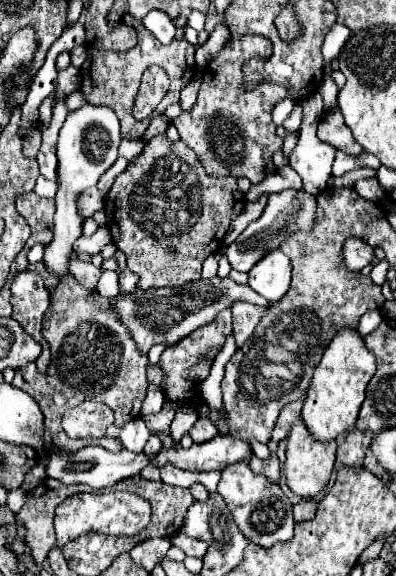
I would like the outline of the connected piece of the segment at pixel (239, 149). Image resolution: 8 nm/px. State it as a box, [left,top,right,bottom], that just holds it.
[173,35,287,183]

